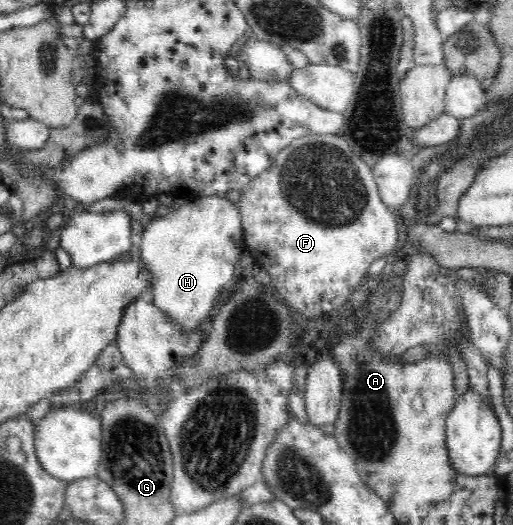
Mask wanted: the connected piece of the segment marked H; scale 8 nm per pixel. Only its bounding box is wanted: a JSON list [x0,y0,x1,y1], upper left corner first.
[138,195,246,331]

